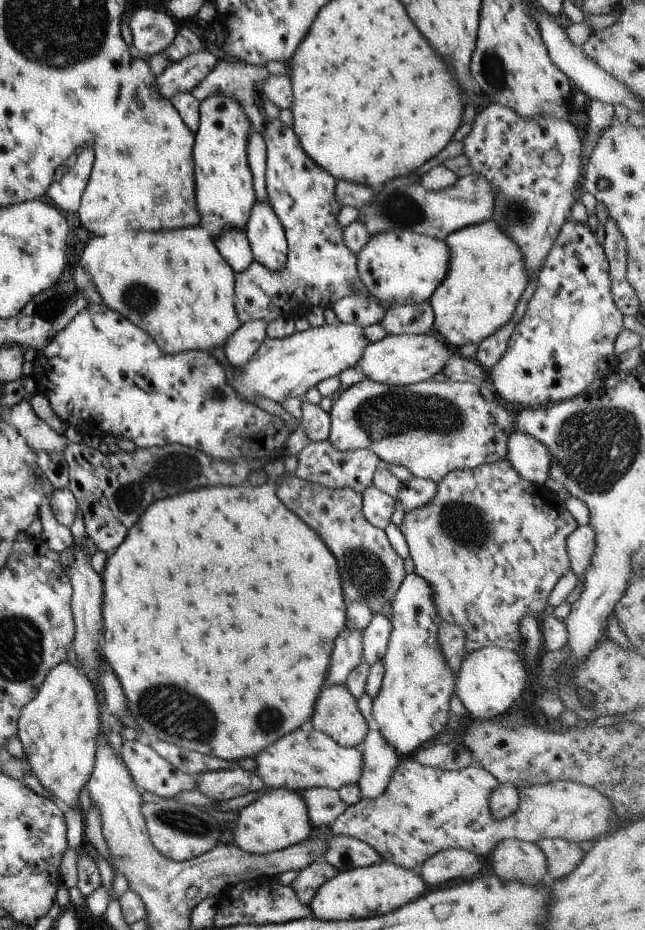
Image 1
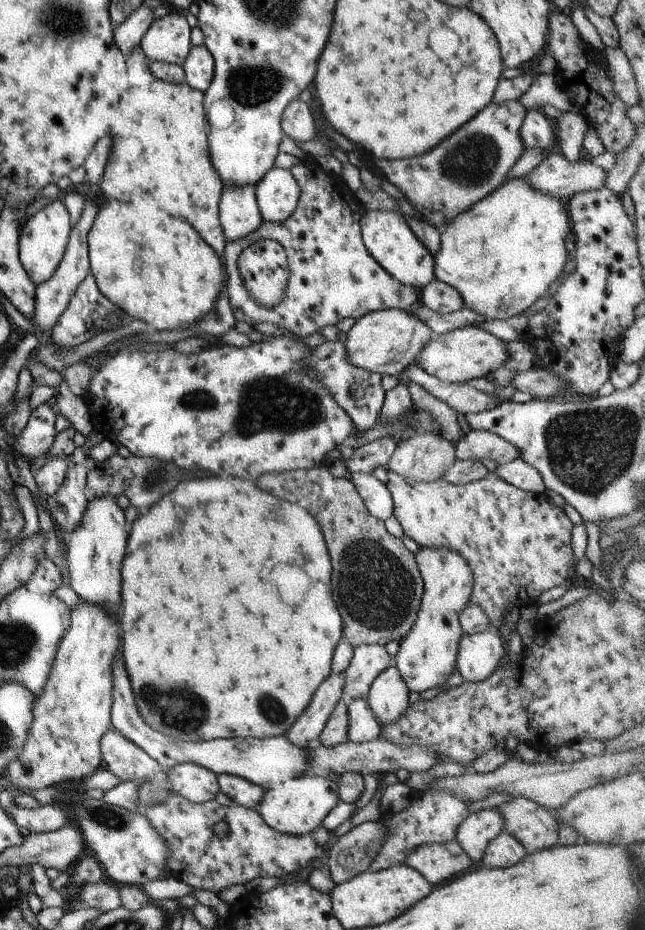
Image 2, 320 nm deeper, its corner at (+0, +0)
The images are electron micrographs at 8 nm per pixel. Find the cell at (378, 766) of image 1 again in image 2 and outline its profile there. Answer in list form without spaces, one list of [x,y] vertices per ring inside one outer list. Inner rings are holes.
[[[391,663],[371,681],[365,701],[377,724],[386,725],[396,721],[412,699],[397,667]]]

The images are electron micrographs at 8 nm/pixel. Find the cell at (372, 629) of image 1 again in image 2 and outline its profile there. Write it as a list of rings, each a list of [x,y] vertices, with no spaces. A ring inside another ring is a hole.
[[[359,645],[352,650],[347,668],[342,672],[342,698],[366,700],[371,681],[391,664],[381,645]]]

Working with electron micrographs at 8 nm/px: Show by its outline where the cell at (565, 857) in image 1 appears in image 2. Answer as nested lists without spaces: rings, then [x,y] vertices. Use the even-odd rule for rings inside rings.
[[[511,797],[495,808],[501,815],[503,830],[519,841],[526,854],[557,844],[557,820],[532,800]]]

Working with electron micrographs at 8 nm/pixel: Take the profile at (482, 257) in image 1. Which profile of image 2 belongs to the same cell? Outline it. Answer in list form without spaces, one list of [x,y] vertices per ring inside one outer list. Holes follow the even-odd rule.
[[[527,177],[512,178],[499,185],[495,190],[492,190],[488,195],[485,195],[479,202],[476,202],[473,206],[470,206],[469,210],[457,215],[453,220],[441,228],[439,250],[434,254],[434,267],[433,277],[441,282],[445,282],[452,286],[463,299],[464,306],[469,307],[469,310],[478,312],[481,316],[484,316],[486,320],[493,319],[506,319],[515,316],[515,314],[521,314],[525,312],[529,306],[540,304],[543,296],[546,294],[547,288],[551,286],[551,282],[557,278],[557,275],[570,265],[570,257],[565,251],[563,242],[570,238],[570,220],[568,212],[565,206],[566,202],[557,197],[543,194],[541,191],[534,189],[533,185],[530,185]]]

